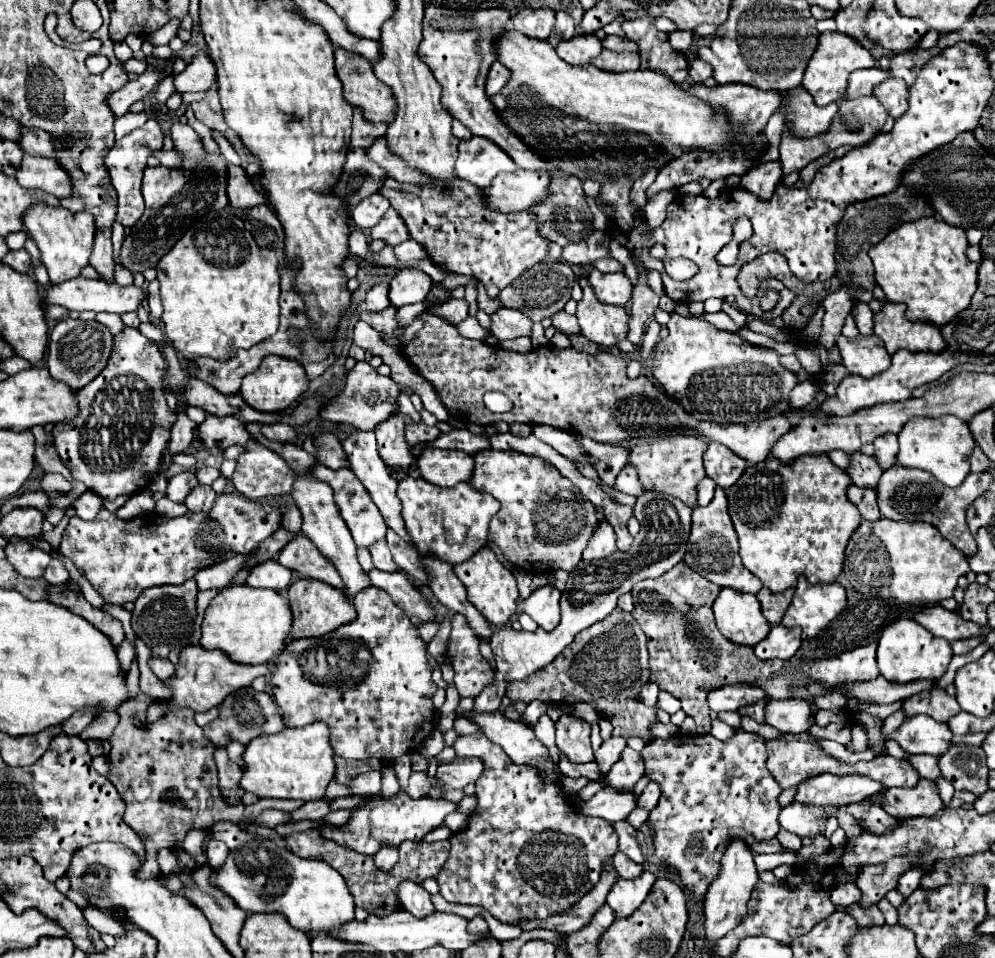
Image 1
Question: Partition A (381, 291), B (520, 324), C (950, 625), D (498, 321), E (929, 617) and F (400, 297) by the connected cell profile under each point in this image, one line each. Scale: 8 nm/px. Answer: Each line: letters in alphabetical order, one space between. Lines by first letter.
A
B D
C E
F

